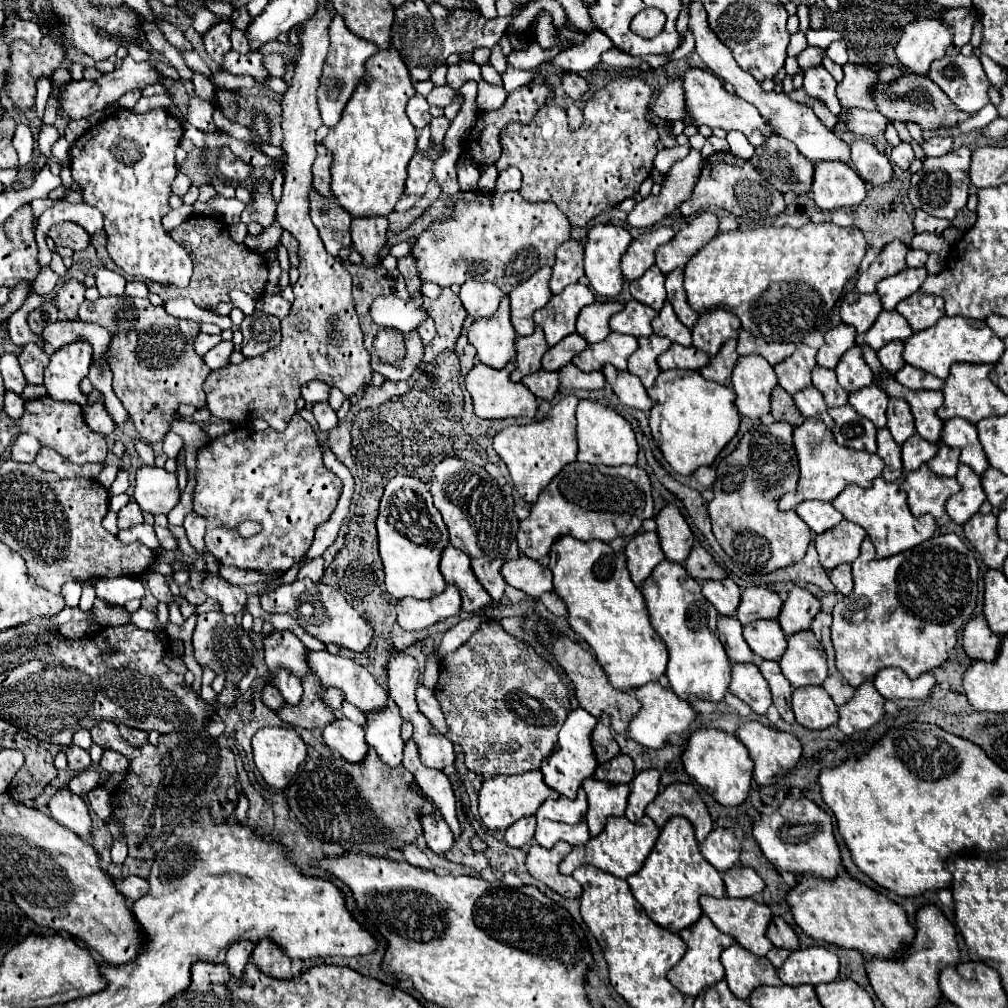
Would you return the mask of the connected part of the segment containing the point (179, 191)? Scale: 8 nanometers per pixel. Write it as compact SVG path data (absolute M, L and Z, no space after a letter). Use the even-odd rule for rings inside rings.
M178 173L178 177L172 183L172 193L178 195L178 197L184 197L186 191L188 191L188 187L190 187L190 179L184 173Z

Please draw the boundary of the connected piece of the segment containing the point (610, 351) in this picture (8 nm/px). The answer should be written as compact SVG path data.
M612 333L604 341L590 345L586 351L574 357L574 365L586 373L600 371L602 365L612 363L616 369L626 369L628 357L638 349L638 339L630 335Z

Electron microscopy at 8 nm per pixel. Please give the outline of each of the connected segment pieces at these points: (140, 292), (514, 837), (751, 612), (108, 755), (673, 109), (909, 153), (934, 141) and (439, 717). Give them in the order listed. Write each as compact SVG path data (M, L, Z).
M130 281L130 283L126 283L126 295L130 295L130 297L148 297L148 287L146 287L146 283Z
M534 817L518 819L514 825L510 825L506 829L506 843L510 847L520 847L520 849L526 847L534 839L534 827L536 827L536 819Z
M748 587L742 593L736 617L742 625L748 625L758 619L778 619L780 609L782 609L782 599L774 591L766 587Z
M104 751L102 753L102 759L100 759L100 763L98 763L104 771L108 771L108 773L118 773L118 771L126 771L126 767L128 767L128 763L126 763L126 759L124 759L124 755L118 755L116 751Z
M670 79L668 85L658 95L656 103L650 107L650 113L646 113L646 121L652 123L652 117L659 117L661 120L668 119L669 115L680 119L686 119L686 107L684 107L684 89L682 79Z
M902 141L898 147L894 147L894 149L892 149L890 157L892 157L892 161L894 161L900 169L908 169L908 167L910 167L910 163L914 161L914 151L912 151L912 145Z
M930 137L922 143L922 147L928 157L942 157L952 149L952 139L950 137Z
M420 685L416 689L416 699L418 699L418 707L420 711L430 719L430 723L442 733L442 735L448 735L448 725L446 725L446 719L444 719L444 713L440 709L440 703L434 695L432 689Z

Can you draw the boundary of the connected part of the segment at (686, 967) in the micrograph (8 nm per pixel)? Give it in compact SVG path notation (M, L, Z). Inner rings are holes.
M702 915L694 925L686 927L686 929L680 933L680 937L686 941L688 951L686 951L686 955L682 957L682 961L676 963L676 967L668 971L668 981L670 981L680 993L690 995L690 997L696 997L704 987L714 985L716 981L724 979L724 967L722 967L722 963L720 963L720 953L734 943L734 937L718 931L718 929L714 927L714 923L712 923L706 915Z

